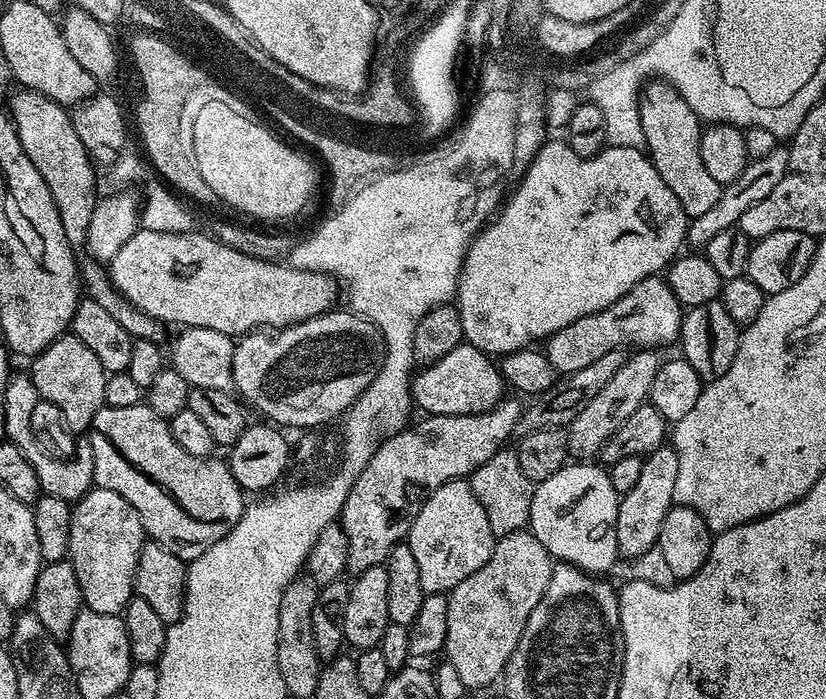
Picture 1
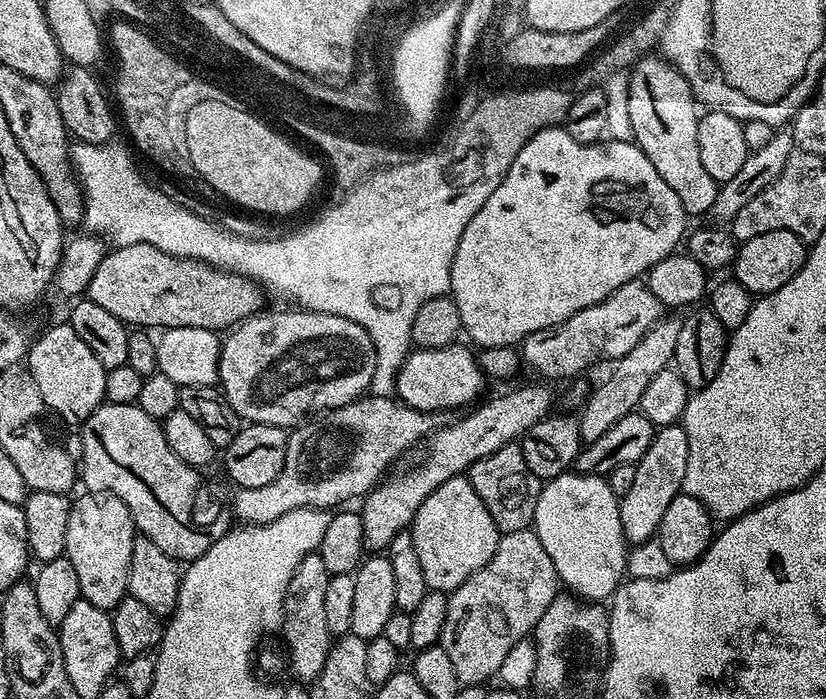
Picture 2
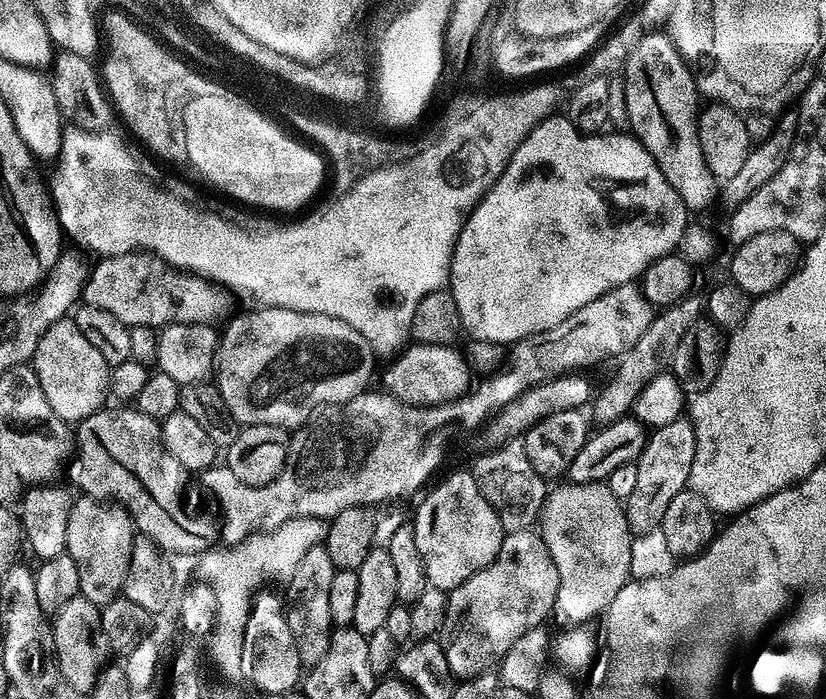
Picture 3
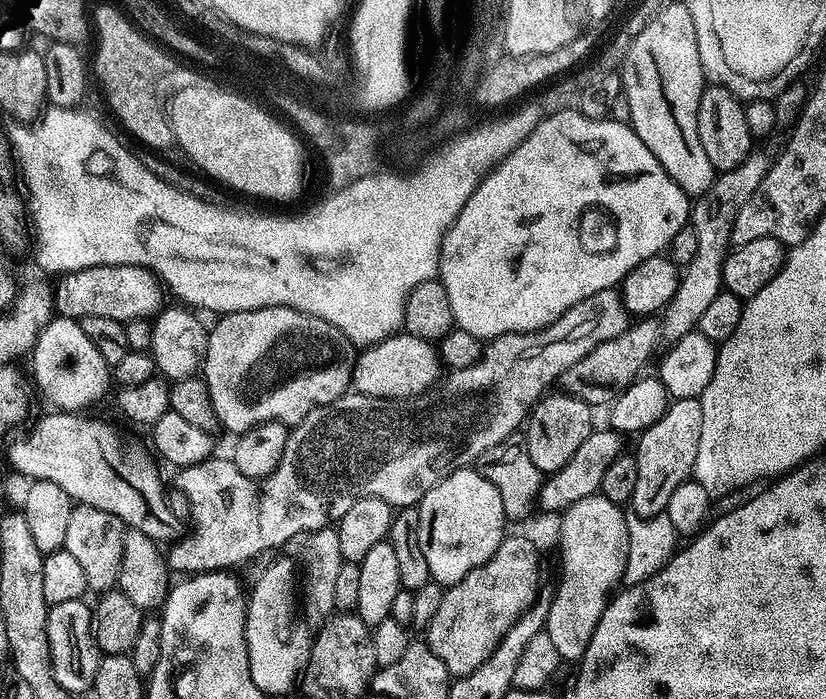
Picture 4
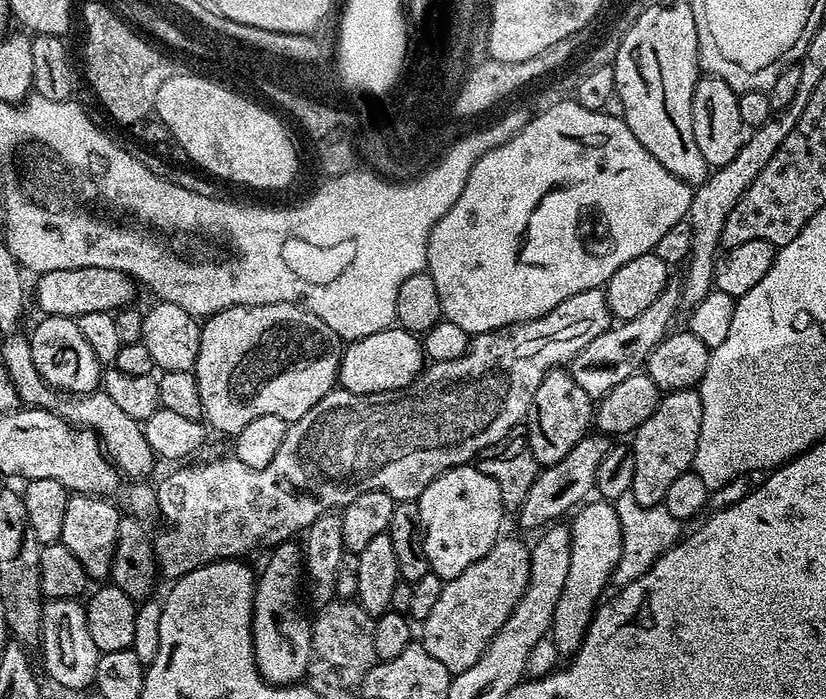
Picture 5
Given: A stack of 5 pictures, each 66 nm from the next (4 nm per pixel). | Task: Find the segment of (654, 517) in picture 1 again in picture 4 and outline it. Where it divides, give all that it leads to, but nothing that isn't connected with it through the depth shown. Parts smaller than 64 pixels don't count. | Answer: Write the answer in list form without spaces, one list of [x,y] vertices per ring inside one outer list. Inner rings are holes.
[[[682,398],[669,403],[666,414],[654,422],[645,432],[639,433],[634,449],[638,462],[638,479],[630,508],[643,520],[667,513],[668,503],[674,490],[682,486],[694,473],[694,462],[698,458],[698,438],[702,438],[702,406],[697,398]]]

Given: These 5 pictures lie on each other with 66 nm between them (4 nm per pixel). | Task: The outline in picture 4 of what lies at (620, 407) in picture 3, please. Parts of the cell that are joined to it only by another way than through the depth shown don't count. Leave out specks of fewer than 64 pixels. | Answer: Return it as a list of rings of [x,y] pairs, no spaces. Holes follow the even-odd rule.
[[[753,150],[738,166],[719,173],[710,190],[695,197],[690,208],[690,226],[694,230],[694,238],[698,238],[698,250],[694,250],[694,258],[690,258],[690,262],[683,265],[678,290],[674,290],[674,298],[670,298],[659,317],[661,341],[675,342],[693,332],[710,302],[718,298],[724,288],[724,260],[732,244],[732,223],[734,218],[738,218],[738,210],[742,210],[746,198],[750,198],[758,182],[766,178],[772,162],[771,155],[763,156],[759,150]]]

